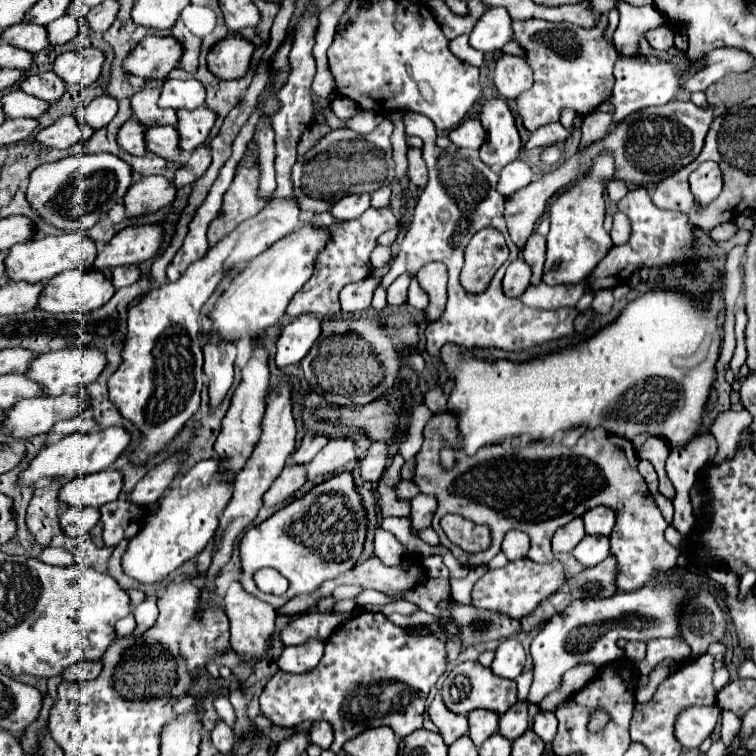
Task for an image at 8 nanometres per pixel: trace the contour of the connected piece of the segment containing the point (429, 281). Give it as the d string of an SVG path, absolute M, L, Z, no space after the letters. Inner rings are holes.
M430 262L418 272L418 282L428 294L429 304L425 310L428 320L438 320L446 307L446 268L440 262Z

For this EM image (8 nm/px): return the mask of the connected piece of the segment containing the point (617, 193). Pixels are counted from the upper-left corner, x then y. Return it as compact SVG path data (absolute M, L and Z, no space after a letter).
M612 180L608 184L608 196L610 196L612 202L618 202L620 198L624 198L626 192L628 192L628 186L622 180Z

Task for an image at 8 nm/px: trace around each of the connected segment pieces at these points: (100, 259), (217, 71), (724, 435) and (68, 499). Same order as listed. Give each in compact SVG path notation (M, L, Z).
M158 224L154 226L128 226L120 230L106 246L100 250L100 254L94 260L94 268L114 268L122 264L140 264L144 260L150 260L160 244L162 244L164 232Z
M224 38L218 40L208 56L208 70L222 80L236 80L236 76L244 76L248 70L250 58L254 52L254 44L244 38Z
M742 410L742 412L722 412L714 426L712 426L712 434L718 442L718 454L714 458L714 464L722 464L730 458L734 458L736 450L740 448L738 444L738 438L746 432L750 432L750 426L752 426L752 416Z
M108 468L96 476L82 476L64 484L58 490L58 502L68 508L100 508L118 498L122 484L122 474Z

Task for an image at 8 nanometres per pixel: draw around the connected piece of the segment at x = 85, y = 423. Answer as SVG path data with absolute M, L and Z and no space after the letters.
M82 414L80 416L74 416L72 420L66 420L66 422L58 422L52 432L54 434L72 434L72 432L88 432L88 430L94 430L96 428L96 422L92 418L84 418Z

